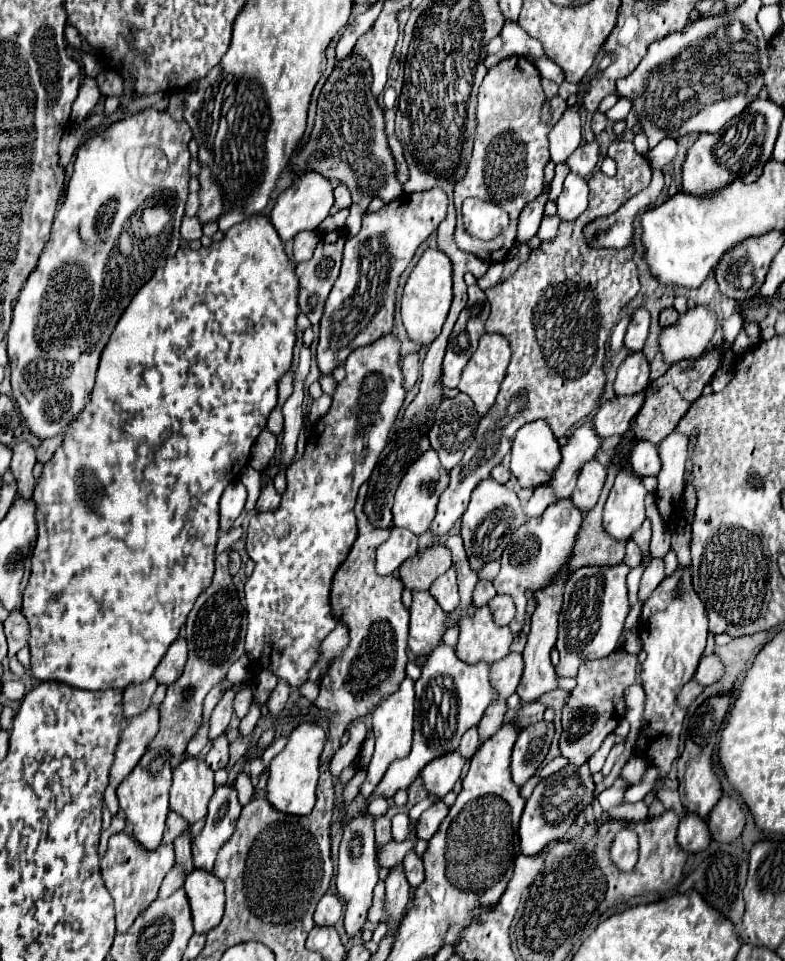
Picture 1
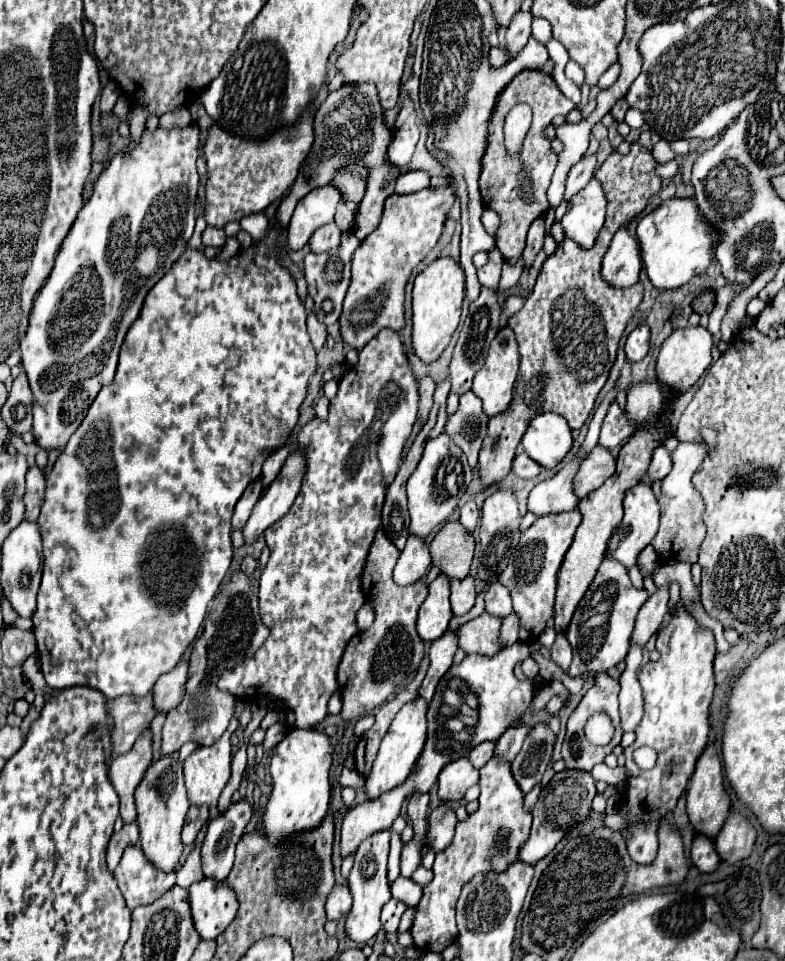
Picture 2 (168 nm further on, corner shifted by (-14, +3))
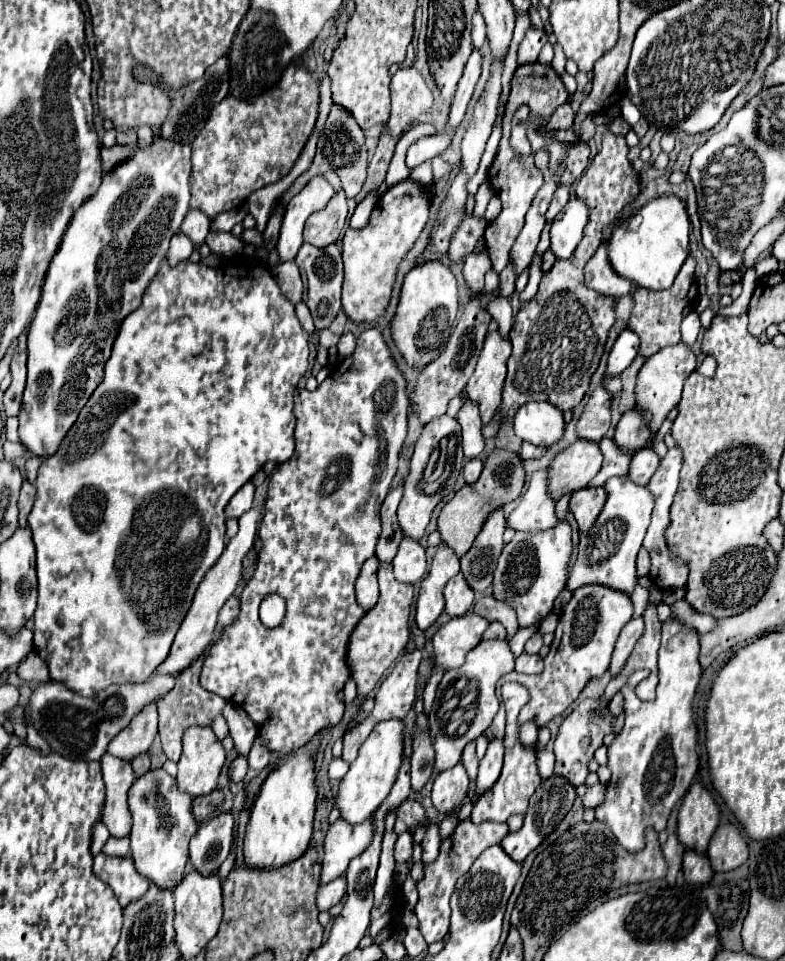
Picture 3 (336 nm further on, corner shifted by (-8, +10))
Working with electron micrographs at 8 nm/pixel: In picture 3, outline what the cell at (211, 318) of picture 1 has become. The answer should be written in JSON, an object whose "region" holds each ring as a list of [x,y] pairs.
{"region":[[[167,261],[161,263],[161,271],[157,273],[157,279],[153,279],[153,283],[149,283],[147,291],[145,291],[145,299],[141,303],[141,307],[137,311],[133,311],[133,315],[127,315],[119,335],[115,339],[113,351],[109,361],[105,363],[105,375],[103,381],[97,385],[97,389],[93,391],[93,395],[89,397],[87,405],[81,409],[77,423],[73,423],[73,427],[69,429],[69,433],[65,435],[65,439],[61,441],[59,449],[55,455],[47,457],[41,467],[39,467],[39,475],[35,481],[37,487],[37,499],[33,505],[33,511],[29,515],[29,527],[33,531],[33,541],[37,547],[37,579],[39,579],[39,599],[37,599],[37,609],[33,615],[33,623],[35,623],[35,653],[47,663],[49,667],[49,675],[51,681],[65,685],[67,689],[73,689],[85,697],[103,691],[109,685],[123,685],[123,683],[143,683],[147,681],[151,675],[155,675],[157,667],[167,659],[173,637],[183,621],[183,617],[187,615],[193,595],[199,587],[199,583],[203,581],[203,577],[207,575],[207,571],[217,563],[217,559],[221,557],[223,549],[225,549],[225,507],[229,503],[229,499],[241,489],[241,485],[245,485],[267,461],[277,461],[283,463],[285,459],[289,459],[289,453],[293,453],[293,429],[295,429],[295,415],[293,415],[293,393],[297,389],[297,383],[301,381],[301,377],[307,371],[307,357],[309,357],[309,341],[307,341],[307,333],[301,329],[301,323],[295,315],[295,307],[293,303],[281,293],[275,277],[271,275],[267,265],[261,263],[245,263],[245,265],[221,265],[221,267],[209,267],[203,263],[195,263],[195,261],[181,261],[179,265],[171,267]]]}

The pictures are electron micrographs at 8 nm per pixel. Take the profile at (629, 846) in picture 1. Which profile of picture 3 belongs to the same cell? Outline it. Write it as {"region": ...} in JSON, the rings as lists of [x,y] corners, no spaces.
{"region":[[[681,625],[681,629],[659,649],[659,685],[653,701],[639,701],[635,687],[649,671],[637,671],[621,689],[625,695],[625,725],[609,747],[611,779],[607,797],[595,809],[595,817],[605,821],[623,849],[637,853],[645,847],[643,829],[651,825],[657,833],[665,829],[673,805],[687,793],[695,779],[697,761],[697,723],[693,699],[703,669],[699,665],[699,633]]]}

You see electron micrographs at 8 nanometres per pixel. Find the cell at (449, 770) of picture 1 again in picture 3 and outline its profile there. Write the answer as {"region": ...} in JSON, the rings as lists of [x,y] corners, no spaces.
{"region":[[[457,763],[447,771],[441,771],[433,781],[433,793],[431,793],[435,809],[439,813],[457,811],[467,793],[467,787],[469,787],[469,777],[461,763]]]}

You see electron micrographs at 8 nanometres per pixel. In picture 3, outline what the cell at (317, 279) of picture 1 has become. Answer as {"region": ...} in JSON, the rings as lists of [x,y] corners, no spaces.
{"region":[[[335,243],[327,247],[313,247],[313,245],[303,245],[295,257],[295,263],[299,265],[301,271],[307,275],[307,295],[305,303],[311,309],[315,329],[321,331],[331,325],[335,315],[341,309],[341,285],[343,285],[343,261],[341,261],[341,251]]]}

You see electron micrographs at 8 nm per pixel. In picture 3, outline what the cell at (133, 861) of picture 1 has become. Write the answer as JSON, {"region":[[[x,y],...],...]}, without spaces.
{"region":[[[99,853],[93,865],[95,875],[105,881],[125,907],[133,899],[141,899],[149,889],[149,879],[139,875],[131,857],[109,857]]]}

